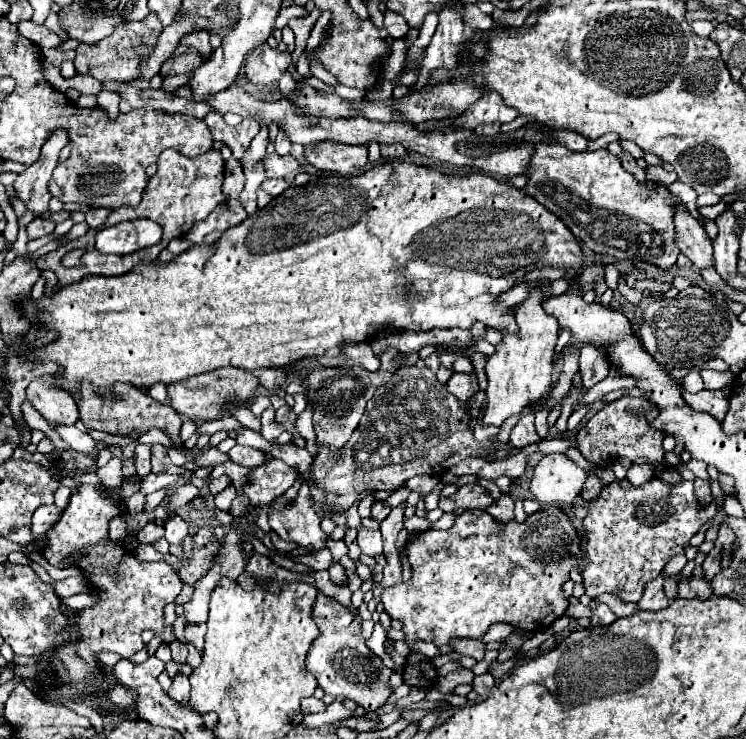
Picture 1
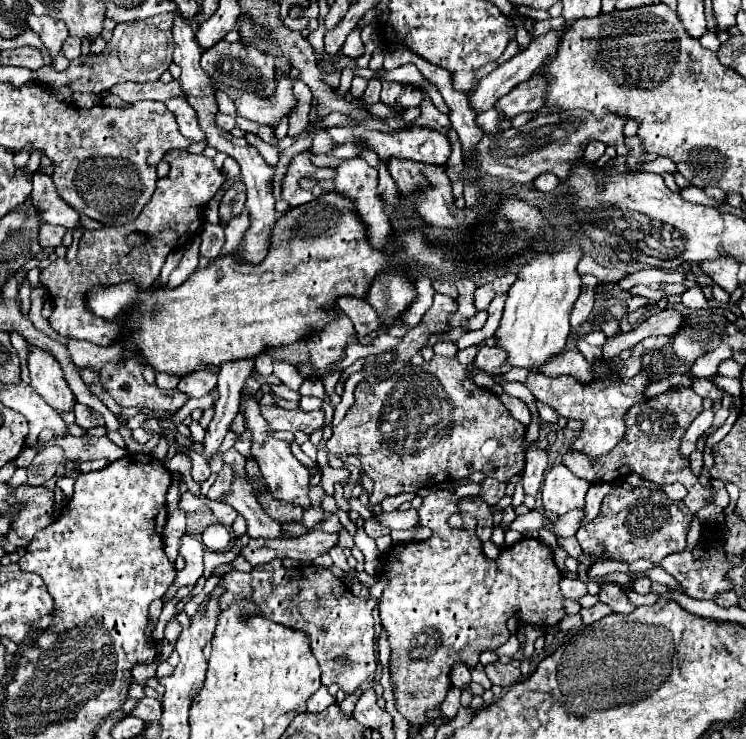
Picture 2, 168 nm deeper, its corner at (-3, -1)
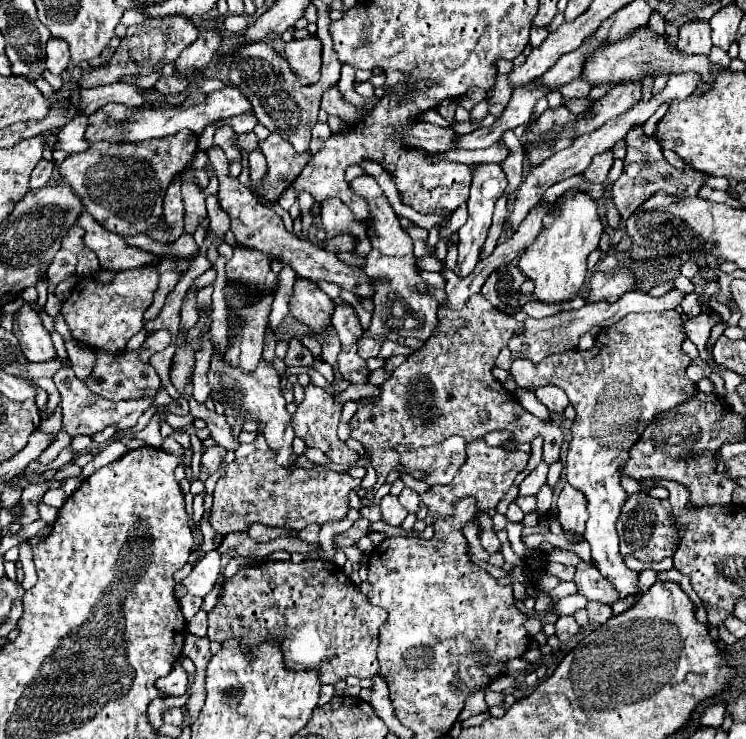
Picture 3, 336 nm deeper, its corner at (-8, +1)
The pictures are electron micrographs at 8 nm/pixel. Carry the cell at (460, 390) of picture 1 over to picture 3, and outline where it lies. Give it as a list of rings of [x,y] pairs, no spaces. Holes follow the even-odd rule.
[[[676,289],[668,291],[662,297],[650,297],[648,293],[642,293],[642,291],[630,291],[630,293],[624,293],[616,301],[590,301],[590,303],[586,303],[578,311],[566,311],[566,313],[557,313],[542,319],[528,317],[524,321],[524,331],[516,333],[510,339],[510,347],[512,347],[514,353],[520,355],[520,359],[542,361],[550,353],[560,353],[560,351],[566,351],[566,349],[576,349],[578,347],[578,339],[584,333],[588,333],[592,327],[610,327],[610,325],[618,323],[622,317],[626,317],[628,313],[646,313],[646,311],[676,309],[676,305],[680,305],[682,297],[684,297],[684,293],[680,293]]]

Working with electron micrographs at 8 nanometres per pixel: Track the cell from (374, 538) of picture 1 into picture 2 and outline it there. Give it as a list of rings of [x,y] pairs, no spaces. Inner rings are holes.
[[[375,517],[367,519],[363,527],[365,527],[365,533],[367,533],[371,539],[377,539],[377,537],[383,537],[383,535],[389,535],[389,533],[391,533],[391,529],[389,529],[389,527],[383,527]]]

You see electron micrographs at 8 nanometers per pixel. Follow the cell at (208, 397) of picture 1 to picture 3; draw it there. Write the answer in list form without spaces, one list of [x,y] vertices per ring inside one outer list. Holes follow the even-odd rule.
[[[96,351],[96,363],[90,379],[86,381],[88,389],[100,397],[110,401],[126,401],[126,399],[142,399],[142,397],[156,397],[160,391],[160,377],[152,365],[142,363],[138,359],[138,351]]]

